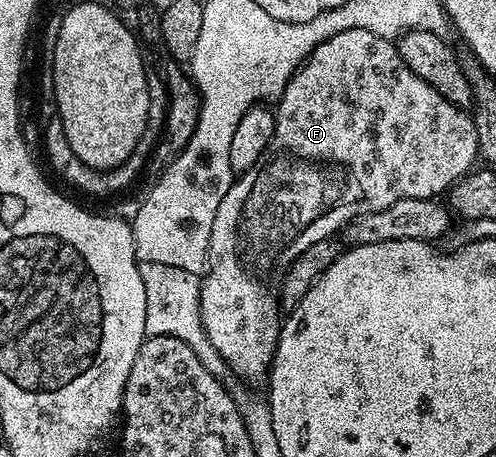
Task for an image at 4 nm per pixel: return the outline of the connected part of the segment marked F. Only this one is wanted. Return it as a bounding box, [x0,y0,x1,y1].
[200,29,480,385]

